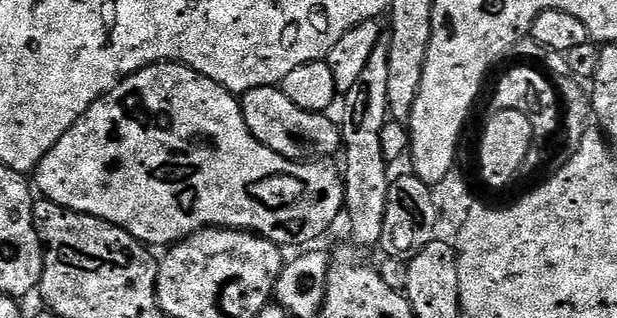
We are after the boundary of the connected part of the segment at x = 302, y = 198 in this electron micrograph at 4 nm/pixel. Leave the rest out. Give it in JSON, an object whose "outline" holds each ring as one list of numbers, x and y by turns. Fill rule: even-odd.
{"outline":[[167,62,150,64,136,74,125,76,112,90,108,90,108,94,104,94,96,102,92,102,89,110,66,131,64,138,60,138,60,142,56,142,56,146,52,146,52,150,48,150,48,154,44,154,44,158,36,169,36,177,38,176,36,188,45,199,51,200,53,204,59,204,62,208,73,212,95,216,104,222,120,226,125,232,132,234,132,238,136,238,147,246,177,244,178,241,186,239,187,236,202,228,238,228,242,232,262,236,279,246,287,246,286,244,310,246,313,245,310,243,320,239,333,226,334,219,337,216,341,217,344,212,346,195,342,189,342,177,337,167,329,168,328,165,329,163,326,162,289,160,268,150,268,146,261,144,248,130,248,122,244,122,242,105,235,93,212,82,212,78,192,70,187,64]]}

